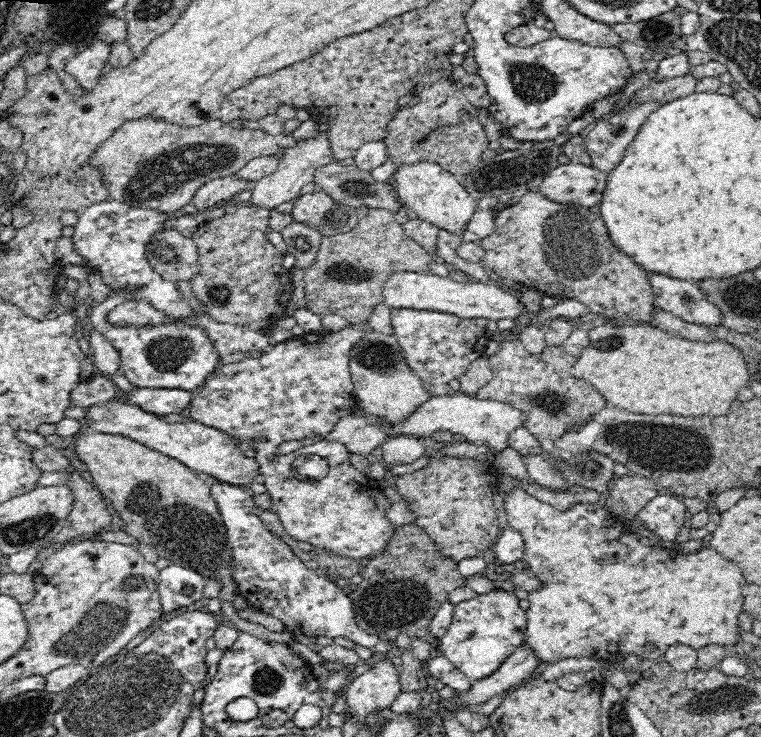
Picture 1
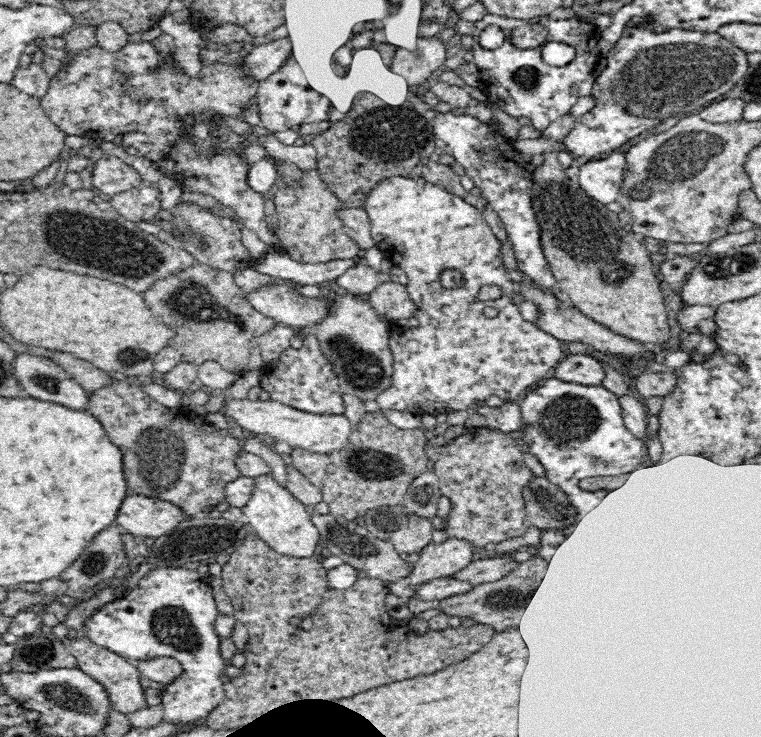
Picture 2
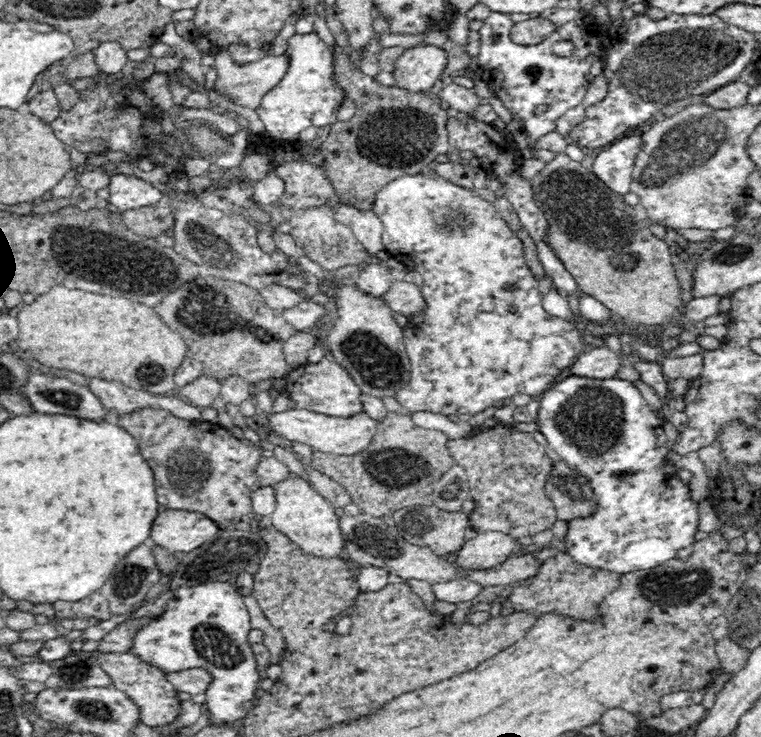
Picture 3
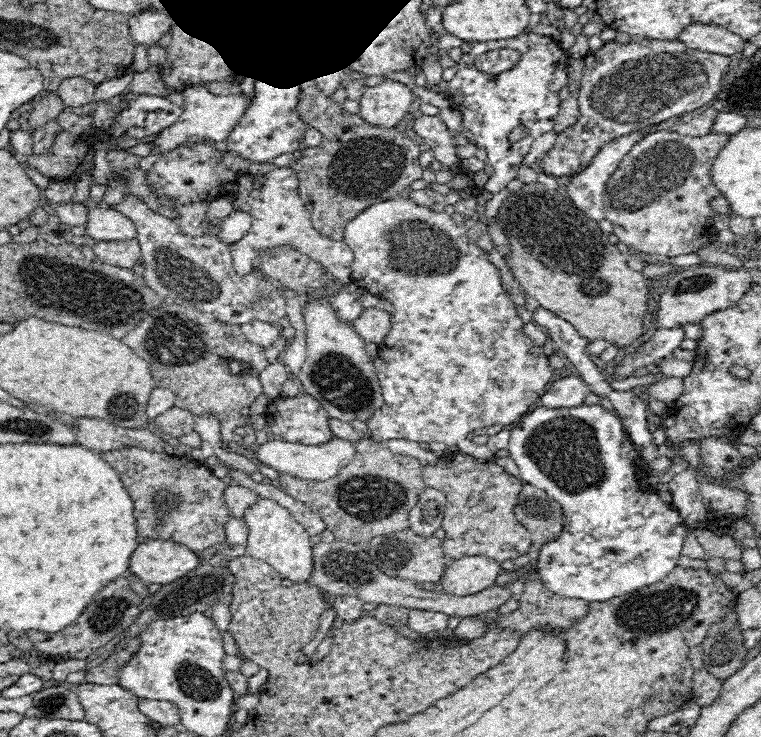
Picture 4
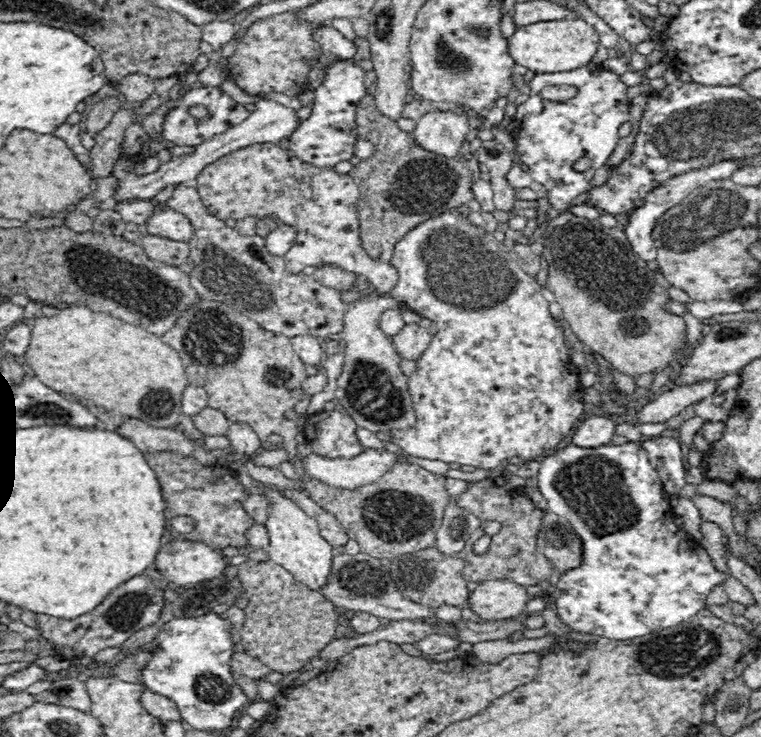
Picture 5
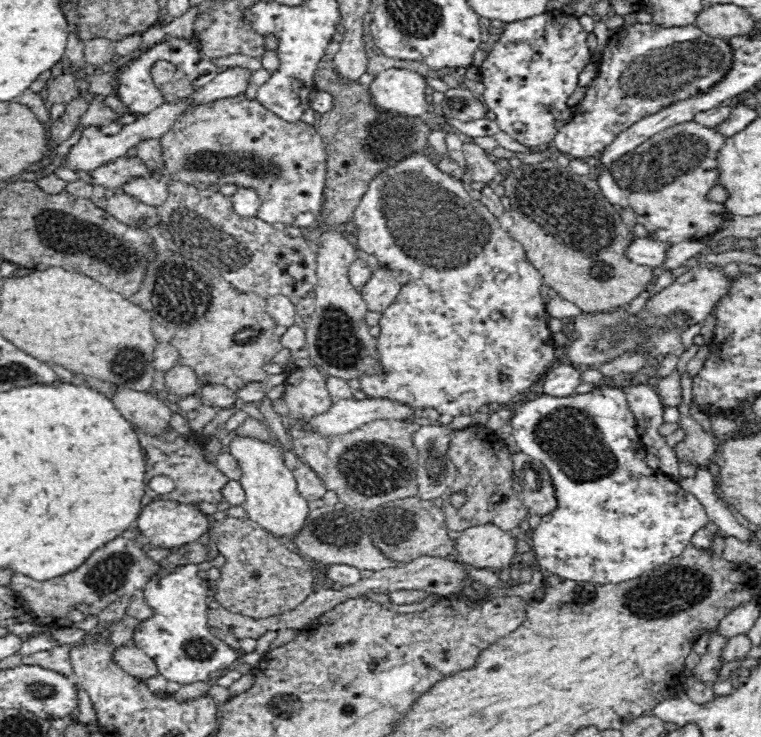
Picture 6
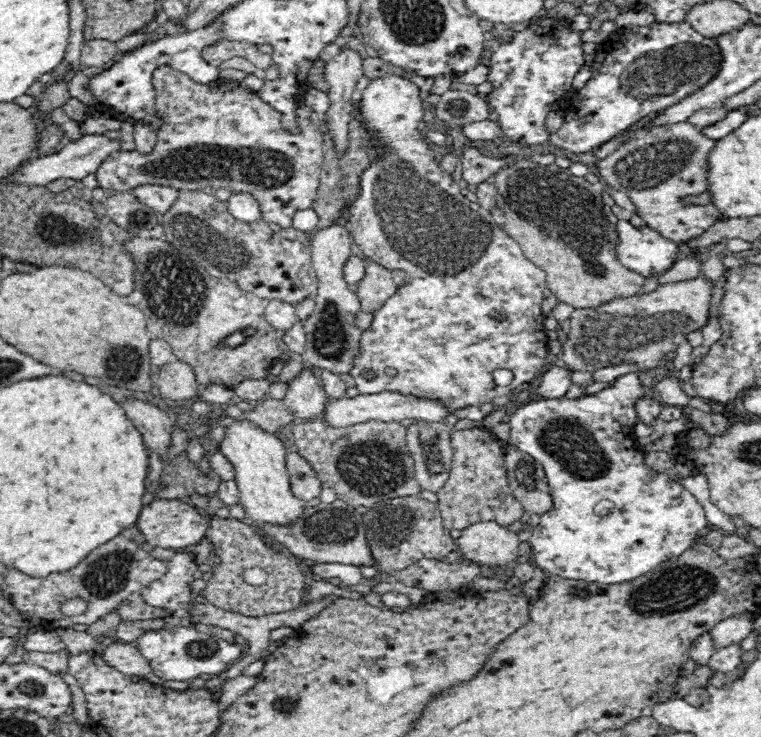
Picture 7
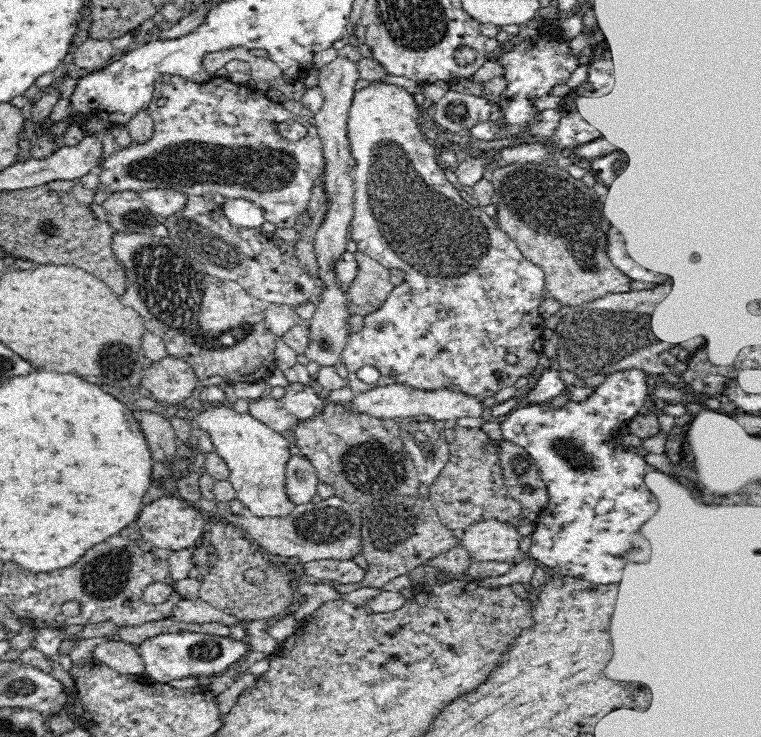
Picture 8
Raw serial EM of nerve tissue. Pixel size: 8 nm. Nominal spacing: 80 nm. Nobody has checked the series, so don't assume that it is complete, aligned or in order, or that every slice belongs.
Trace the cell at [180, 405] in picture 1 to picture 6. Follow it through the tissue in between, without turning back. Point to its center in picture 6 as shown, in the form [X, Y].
[562, 381]

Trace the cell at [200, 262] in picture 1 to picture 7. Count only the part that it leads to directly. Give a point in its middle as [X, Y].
[478, 491]

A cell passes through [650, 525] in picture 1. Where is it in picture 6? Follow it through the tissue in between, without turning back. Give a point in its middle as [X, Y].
[148, 190]

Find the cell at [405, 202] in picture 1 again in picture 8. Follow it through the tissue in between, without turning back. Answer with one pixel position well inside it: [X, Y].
[257, 458]

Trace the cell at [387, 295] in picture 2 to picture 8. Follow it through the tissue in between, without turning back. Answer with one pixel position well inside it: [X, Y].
[369, 291]

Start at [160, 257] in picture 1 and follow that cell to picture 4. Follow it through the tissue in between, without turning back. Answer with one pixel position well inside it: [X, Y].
[538, 511]

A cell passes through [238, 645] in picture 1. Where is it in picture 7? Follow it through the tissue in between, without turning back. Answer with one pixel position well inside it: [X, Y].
[530, 75]

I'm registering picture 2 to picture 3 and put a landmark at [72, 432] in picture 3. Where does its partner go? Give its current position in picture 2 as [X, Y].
[46, 411]

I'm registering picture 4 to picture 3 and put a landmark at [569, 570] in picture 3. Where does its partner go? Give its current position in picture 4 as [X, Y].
[548, 596]

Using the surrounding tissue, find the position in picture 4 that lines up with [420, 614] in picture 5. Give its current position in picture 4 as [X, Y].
[399, 593]

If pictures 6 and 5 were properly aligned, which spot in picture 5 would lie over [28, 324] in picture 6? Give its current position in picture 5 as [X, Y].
[54, 359]

